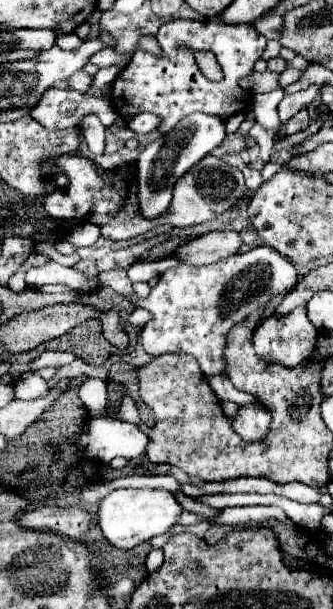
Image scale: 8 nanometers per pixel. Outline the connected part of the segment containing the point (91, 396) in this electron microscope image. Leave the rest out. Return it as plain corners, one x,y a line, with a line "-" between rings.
88,377
80,385
80,389
78,389
78,397
82,399
82,403
90,411
96,411
100,415
106,413
106,407
108,407
108,387
106,387
106,381

